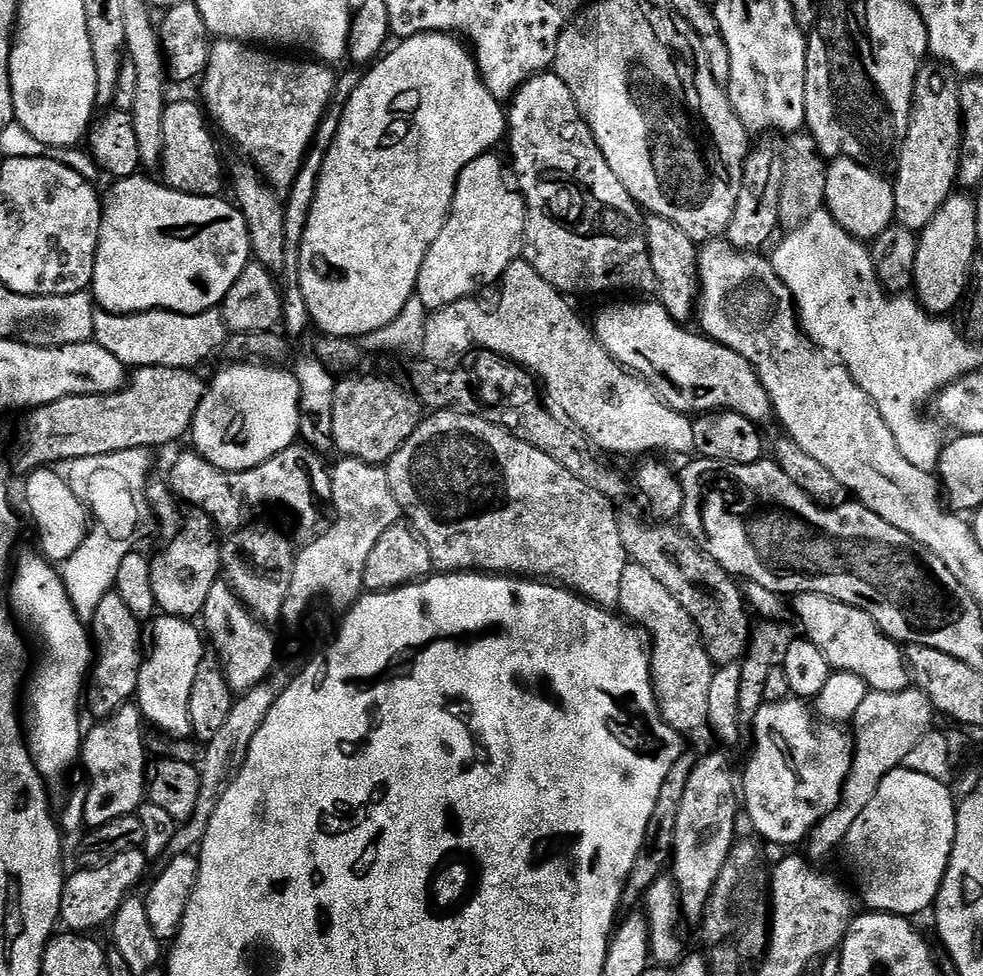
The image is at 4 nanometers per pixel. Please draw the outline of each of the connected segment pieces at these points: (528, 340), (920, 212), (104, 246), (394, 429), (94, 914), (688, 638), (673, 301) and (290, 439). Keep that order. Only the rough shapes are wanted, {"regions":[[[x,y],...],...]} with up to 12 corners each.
{"regions":[[[527,260],[500,301],[435,309],[423,355],[520,364],[601,453],[695,453]],[[951,71],[916,75],[894,168],[895,223],[924,231],[960,175]],[[148,174],[115,181],[91,295],[103,311],[219,309],[246,218]],[[388,376],[336,380],[332,443],[387,465],[422,419]],[[140,848],[67,877],[69,933],[111,925],[150,867]],[[646,570],[618,608],[650,640],[661,718],[703,729],[714,671],[692,613]],[[649,215],[658,303],[681,326],[698,308],[697,241]],[[264,362],[207,385],[190,440],[223,472],[297,443],[300,385]]]}

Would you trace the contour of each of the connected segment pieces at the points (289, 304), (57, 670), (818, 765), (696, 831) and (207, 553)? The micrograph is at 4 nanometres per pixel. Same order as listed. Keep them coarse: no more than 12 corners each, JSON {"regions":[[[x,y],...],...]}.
{"regions":[[[329,107],[284,200],[282,324],[312,326],[301,288],[301,246],[322,162],[343,109]],[[19,560],[10,604],[44,643],[22,727],[45,781],[80,760],[94,663],[63,575]],[[803,699],[758,710],[742,804],[757,837],[807,841],[854,740]],[[697,759],[678,806],[670,875],[699,922],[738,839],[738,780]],[[205,512],[183,517],[151,557],[156,607],[196,618],[221,579]]]}

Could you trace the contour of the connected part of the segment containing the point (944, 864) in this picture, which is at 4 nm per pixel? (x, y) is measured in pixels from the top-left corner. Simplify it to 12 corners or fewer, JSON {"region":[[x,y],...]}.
{"region":[[903,766],[850,826],[867,911],[935,905],[957,801]]}

